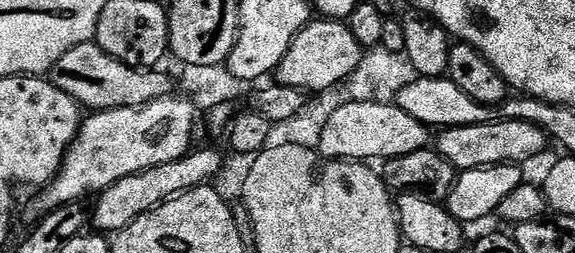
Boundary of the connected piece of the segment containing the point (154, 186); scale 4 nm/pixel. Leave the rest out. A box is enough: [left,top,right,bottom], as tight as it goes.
[90,148,224,234]

